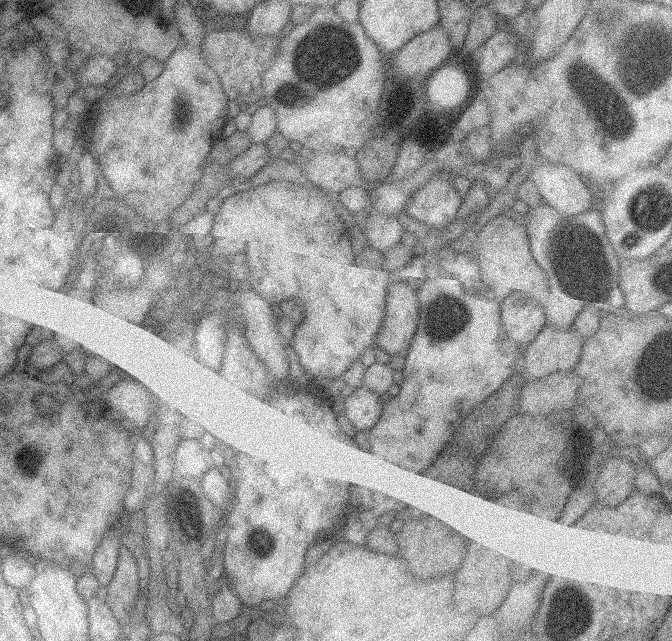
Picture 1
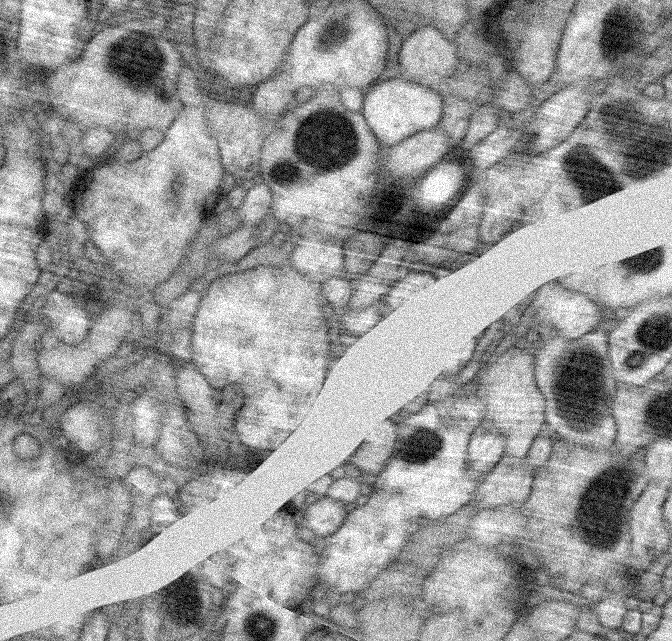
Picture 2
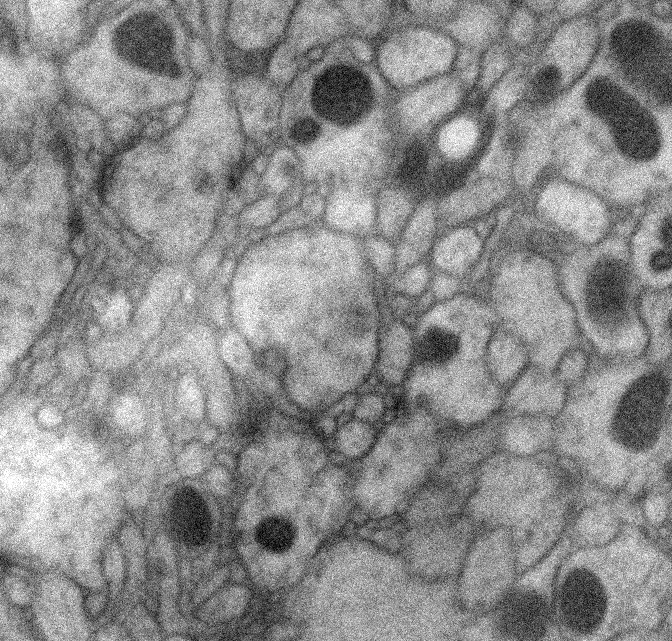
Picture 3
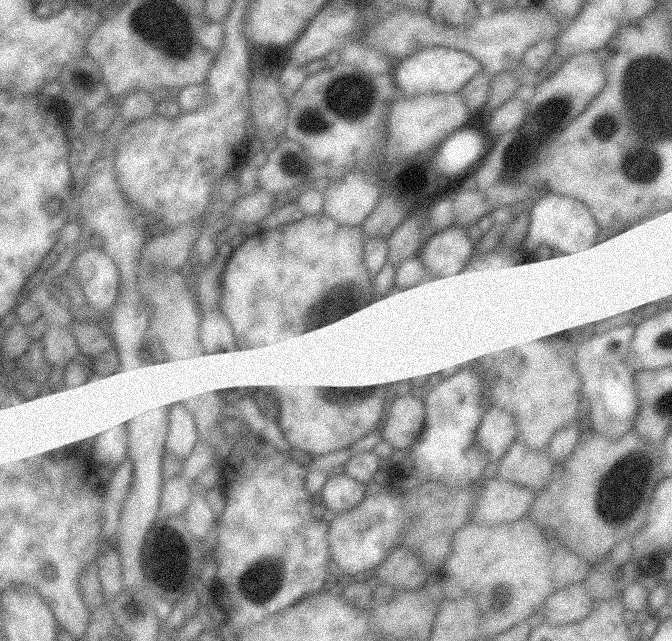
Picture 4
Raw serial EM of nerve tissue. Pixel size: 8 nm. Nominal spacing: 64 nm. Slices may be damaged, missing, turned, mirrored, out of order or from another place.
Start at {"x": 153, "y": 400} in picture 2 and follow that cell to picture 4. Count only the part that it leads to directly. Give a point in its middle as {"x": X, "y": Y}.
{"x": 182, "y": 435}

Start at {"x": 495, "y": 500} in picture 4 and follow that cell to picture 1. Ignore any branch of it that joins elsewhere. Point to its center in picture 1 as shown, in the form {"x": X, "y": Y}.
{"x": 553, "y": 394}

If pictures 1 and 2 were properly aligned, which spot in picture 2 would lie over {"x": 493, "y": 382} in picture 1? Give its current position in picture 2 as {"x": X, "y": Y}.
{"x": 454, "y": 505}

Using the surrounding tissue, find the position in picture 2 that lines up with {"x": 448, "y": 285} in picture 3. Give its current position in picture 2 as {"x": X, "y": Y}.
{"x": 441, "y": 388}

